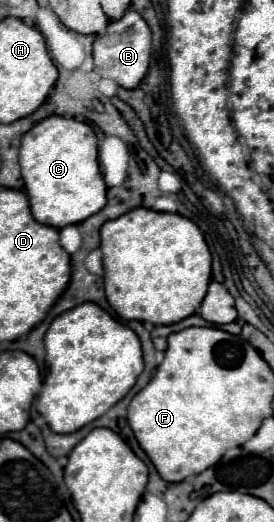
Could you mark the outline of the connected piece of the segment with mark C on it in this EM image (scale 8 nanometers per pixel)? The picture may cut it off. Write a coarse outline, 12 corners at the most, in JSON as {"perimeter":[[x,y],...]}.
{"perimeter":[[49,115],[21,139],[33,217],[55,229],[105,207],[89,123]]}

